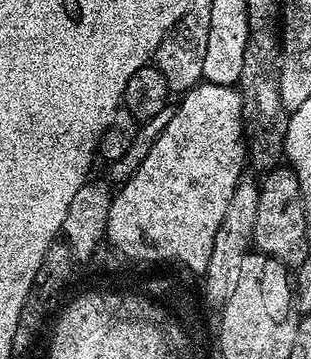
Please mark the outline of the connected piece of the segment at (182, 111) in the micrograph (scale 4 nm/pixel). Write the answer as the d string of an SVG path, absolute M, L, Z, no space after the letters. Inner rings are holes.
M203 82L198 87L190 89L179 100L182 101L179 102L178 109L174 113L173 111L169 113L170 121L163 126L162 133L155 138L150 153L147 151L143 155L142 165L136 170L136 174L119 187L122 188L119 192L113 193L106 234L109 243L114 243L111 245L115 249L130 252L130 256L150 260L182 260L182 264L187 264L189 268L202 268L202 264L206 264L206 256L210 256L210 240L214 240L214 228L218 228L218 220L224 221L224 214L228 214L228 202L232 202L232 194L248 164L246 141L242 130L242 93L234 86L216 86Z

